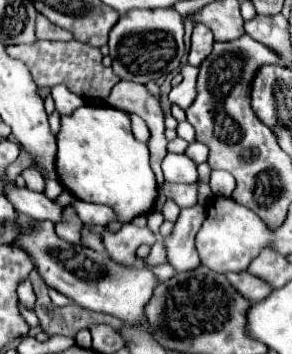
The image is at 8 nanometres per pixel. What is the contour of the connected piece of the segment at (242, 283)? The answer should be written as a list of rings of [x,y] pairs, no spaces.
[[[243,271],[243,273],[227,273],[227,279],[229,279],[231,285],[235,285],[235,289],[237,289],[249,303],[261,301],[263,297],[267,297],[267,295],[271,293],[271,287],[269,287],[269,285],[263,285],[263,281],[259,281],[257,277],[247,275],[245,271]]]

